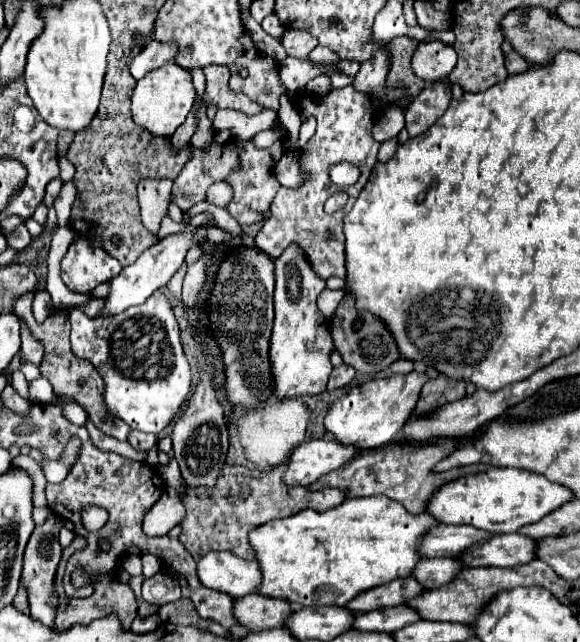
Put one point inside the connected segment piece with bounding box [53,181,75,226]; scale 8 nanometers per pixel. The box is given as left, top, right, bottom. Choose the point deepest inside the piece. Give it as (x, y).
(65, 199)

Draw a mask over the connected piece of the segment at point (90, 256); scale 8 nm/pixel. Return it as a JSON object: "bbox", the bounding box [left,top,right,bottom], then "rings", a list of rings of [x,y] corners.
{"bbox":[61,241,119,293],"rings":[[[73,241],[61,261],[61,279],[75,293],[89,293],[103,277],[119,273],[119,261],[87,241]]]}

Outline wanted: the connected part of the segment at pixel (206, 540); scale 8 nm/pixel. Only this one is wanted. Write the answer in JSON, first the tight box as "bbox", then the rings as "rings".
{"bbox":[179,465,345,559],"rings":[[[223,465],[221,475],[213,487],[191,487],[183,483],[183,489],[179,491],[181,501],[187,509],[187,515],[181,521],[183,531],[179,535],[183,547],[195,559],[201,559],[209,551],[229,551],[237,557],[253,559],[253,549],[247,541],[249,529],[255,529],[273,519],[295,515],[303,509],[315,509],[323,513],[345,501],[345,493],[341,493],[339,489],[321,489],[311,493],[305,487],[287,487],[285,483],[281,483],[283,473],[285,465],[273,467],[267,473],[259,469]]]}

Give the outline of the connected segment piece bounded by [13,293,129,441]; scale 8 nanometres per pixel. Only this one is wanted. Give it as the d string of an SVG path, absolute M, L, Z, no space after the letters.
M25 293L15 301L13 307L15 307L15 315L25 321L25 325L29 327L33 337L37 337L37 341L41 341L43 347L45 347L45 357L43 357L43 361L39 365L41 375L51 381L55 395L71 397L75 403L79 403L87 411L93 425L101 433L105 433L109 437L115 437L119 441L127 441L129 427L121 419L107 419L105 405L103 405L103 379L99 377L99 373L93 369L93 365L89 361L83 361L83 359L75 357L73 351L71 351L71 345L69 345L71 325L69 325L69 319L67 319L69 313L67 311L55 311L53 315L47 317L45 323L37 323L33 313L31 313L31 299L33 299L33 293Z

